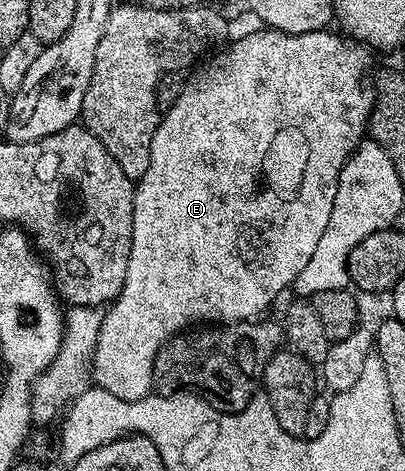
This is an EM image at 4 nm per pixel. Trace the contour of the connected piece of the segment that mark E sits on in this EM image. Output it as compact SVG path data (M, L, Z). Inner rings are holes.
M266 27L265 32L249 32L246 36L241 36L233 45L230 43L224 50L218 51L218 56L210 55L205 65L190 78L186 84L180 85L175 102L170 108L164 109L163 115L157 121L157 129L151 138L151 162L147 166L147 174L143 174L140 180L136 181L133 190L133 237L131 238L131 254L127 262L127 278L123 290L117 295L117 299L108 305L105 317L103 318L103 326L99 330L99 338L97 345L93 351L93 371L92 379L95 381L96 387L108 388L110 390L123 390L123 395L127 400L142 400L144 396L153 392L153 360L157 356L157 351L161 349L161 345L165 343L170 336L176 336L182 330L188 329L193 319L205 320L201 322L220 322L225 326L232 326L238 322L249 322L257 316L284 288L288 289L292 285L293 279L299 274L299 270L303 270L303 266L307 266L307 262L311 262L311 254L315 254L315 246L319 243L319 238L323 238L323 230L327 230L327 218L331 218L331 206L335 206L335 190L337 189L337 179L343 170L343 166L349 160L349 155L357 149L357 145L361 143L367 132L369 116L373 113L373 97L374 93L365 89L365 84L361 79L365 76L365 67L369 64L370 49L344 34L336 36L333 30L322 30L319 32L304 32L303 34L287 34L286 32L277 32L274 28Z

